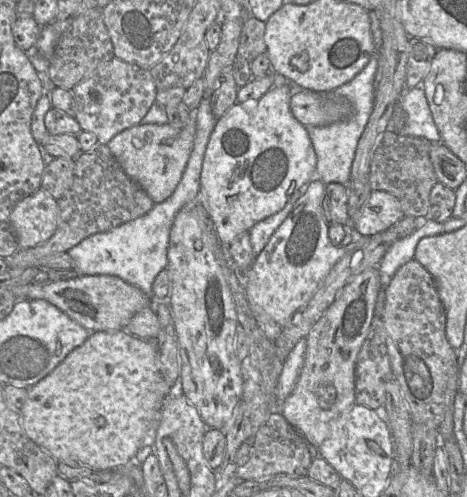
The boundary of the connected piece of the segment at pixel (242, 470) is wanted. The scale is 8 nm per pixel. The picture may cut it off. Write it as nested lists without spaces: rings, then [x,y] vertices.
[[[274,410],[253,437],[251,457],[243,466],[237,466],[235,476],[243,480],[255,480],[276,474],[303,477],[308,476],[311,461],[309,446],[303,435],[288,423],[280,410]]]

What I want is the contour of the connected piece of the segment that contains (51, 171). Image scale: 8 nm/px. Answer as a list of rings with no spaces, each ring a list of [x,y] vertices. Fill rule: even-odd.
[[[58,157],[45,165],[41,188],[54,199],[60,199],[70,188],[75,169],[75,159]]]

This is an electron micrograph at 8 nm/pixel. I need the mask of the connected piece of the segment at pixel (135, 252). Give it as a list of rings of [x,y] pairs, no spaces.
[[[204,92],[204,98],[195,110],[196,134],[193,149],[173,194],[162,203],[154,204],[147,214],[123,223],[110,231],[91,235],[69,249],[67,253],[74,261],[74,268],[80,275],[116,276],[152,297],[155,277],[167,266],[170,231],[175,216],[187,205],[199,202],[204,155],[216,120],[211,110],[210,98],[205,98]]]

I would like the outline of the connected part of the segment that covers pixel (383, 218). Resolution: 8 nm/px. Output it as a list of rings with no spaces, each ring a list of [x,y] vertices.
[[[372,190],[367,201],[350,219],[350,225],[363,236],[381,233],[404,217],[400,201],[391,193]]]

